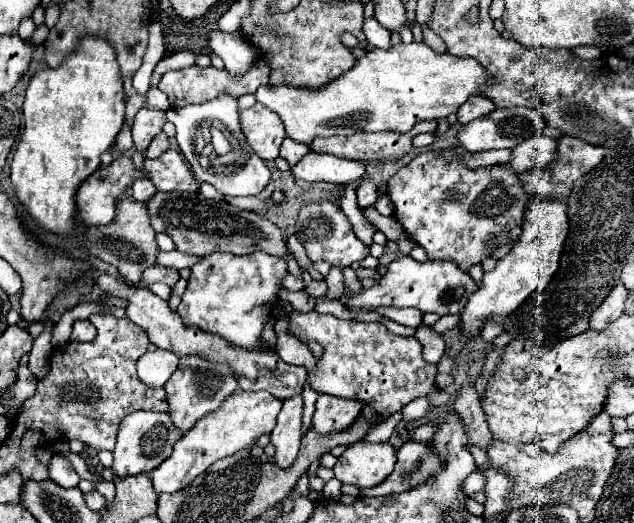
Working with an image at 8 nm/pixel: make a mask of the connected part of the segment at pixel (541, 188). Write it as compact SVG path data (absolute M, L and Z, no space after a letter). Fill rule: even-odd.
M560 137L558 139L558 147L556 147L556 153L558 153L558 159L550 165L540 165L536 169L530 169L530 171L522 171L518 175L522 187L526 189L526 193L536 195L536 197L554 197L554 199L568 199L568 195L572 193L572 185L578 177L590 173L604 157L606 149L604 147L596 147L596 145L590 145L582 139L576 139L576 137Z

